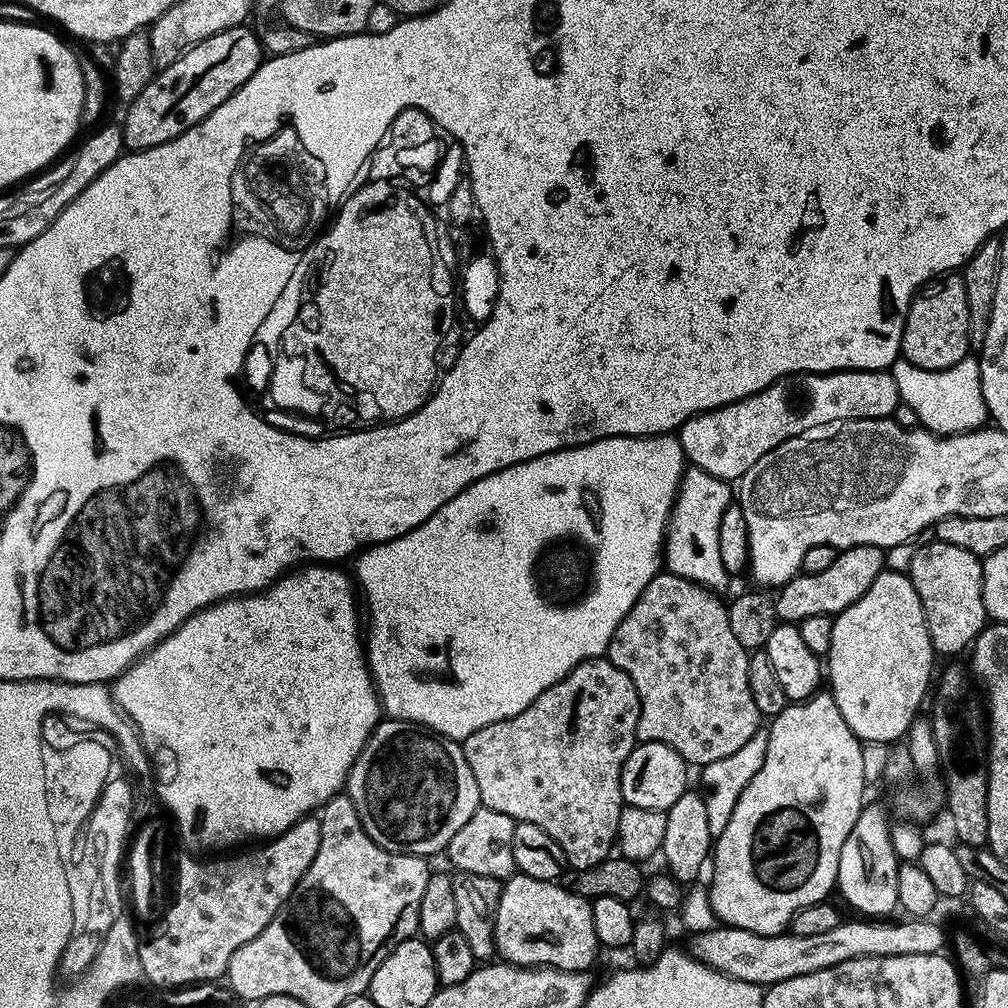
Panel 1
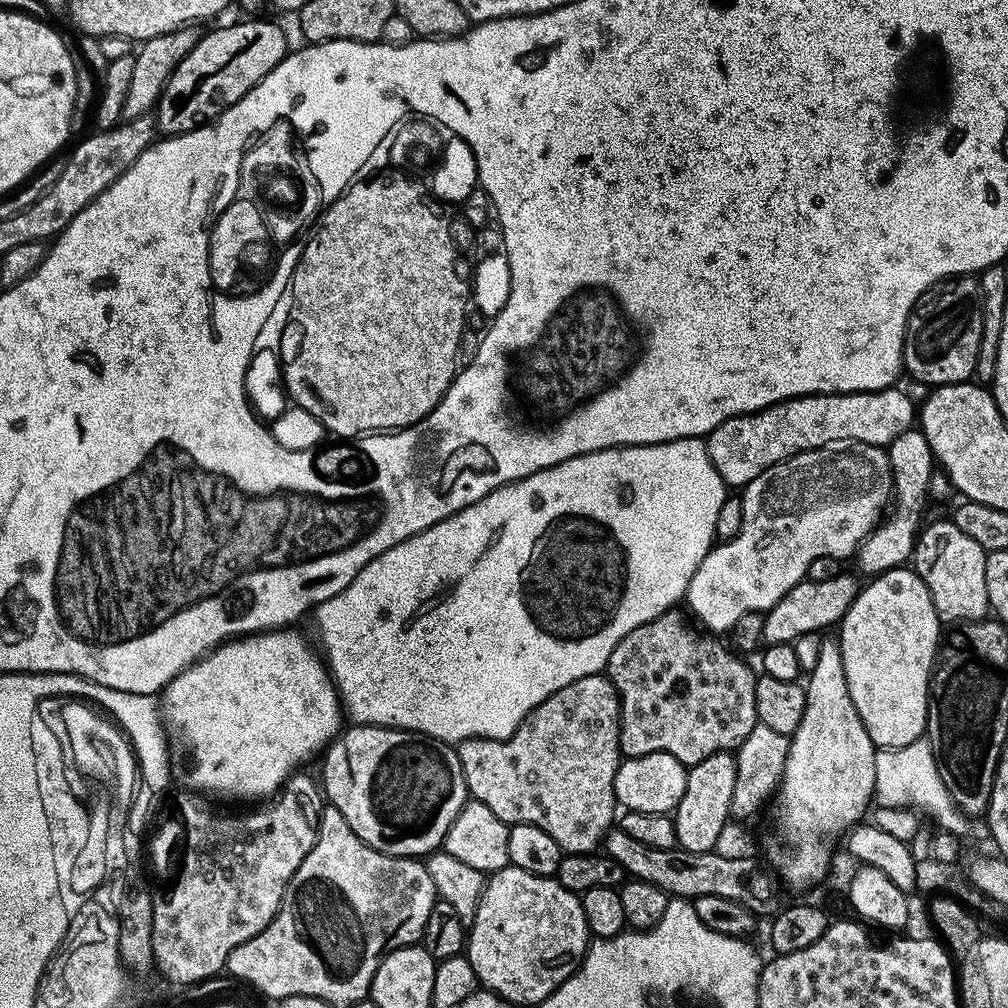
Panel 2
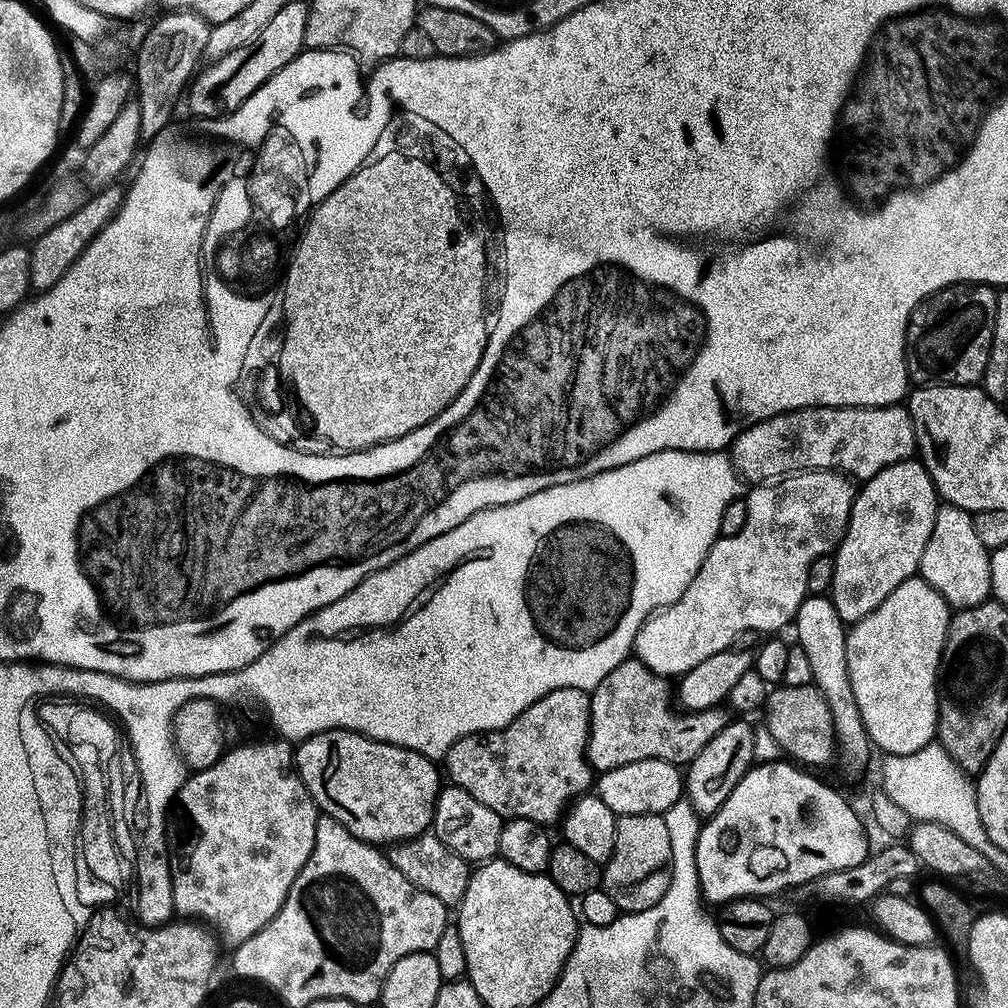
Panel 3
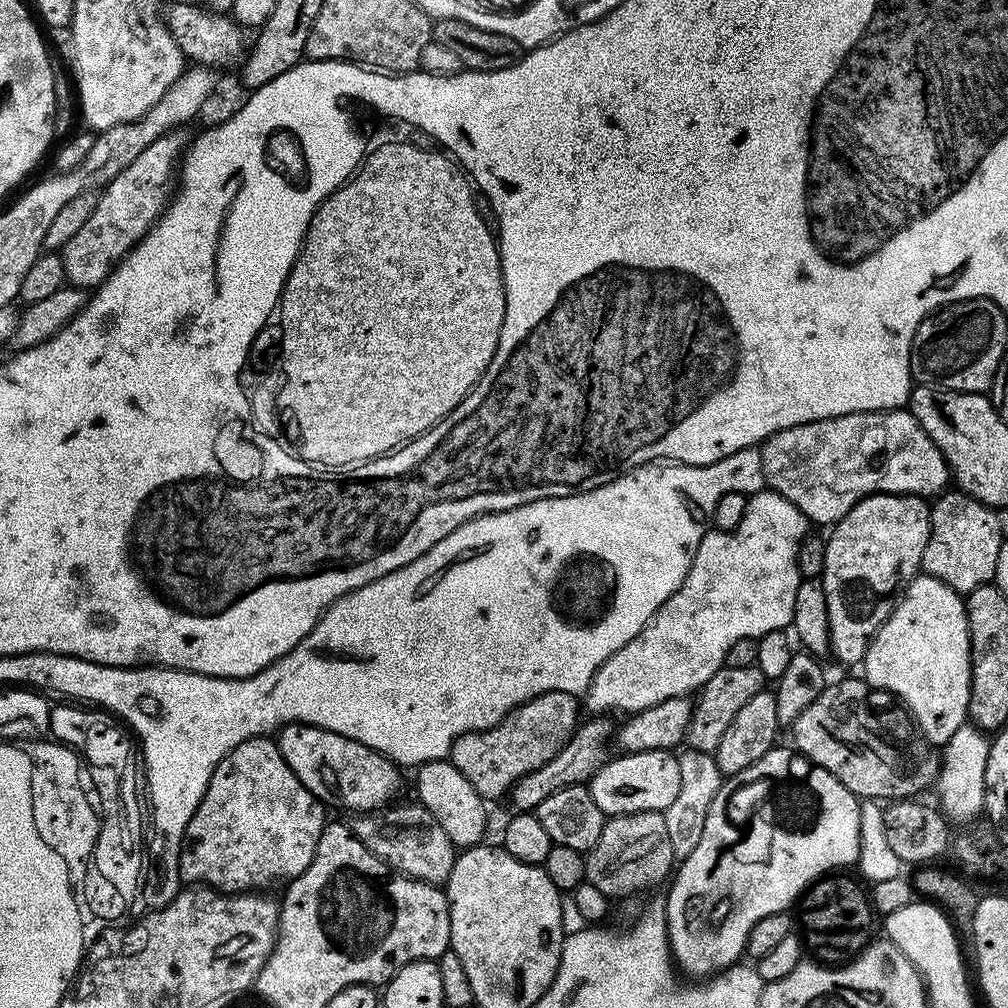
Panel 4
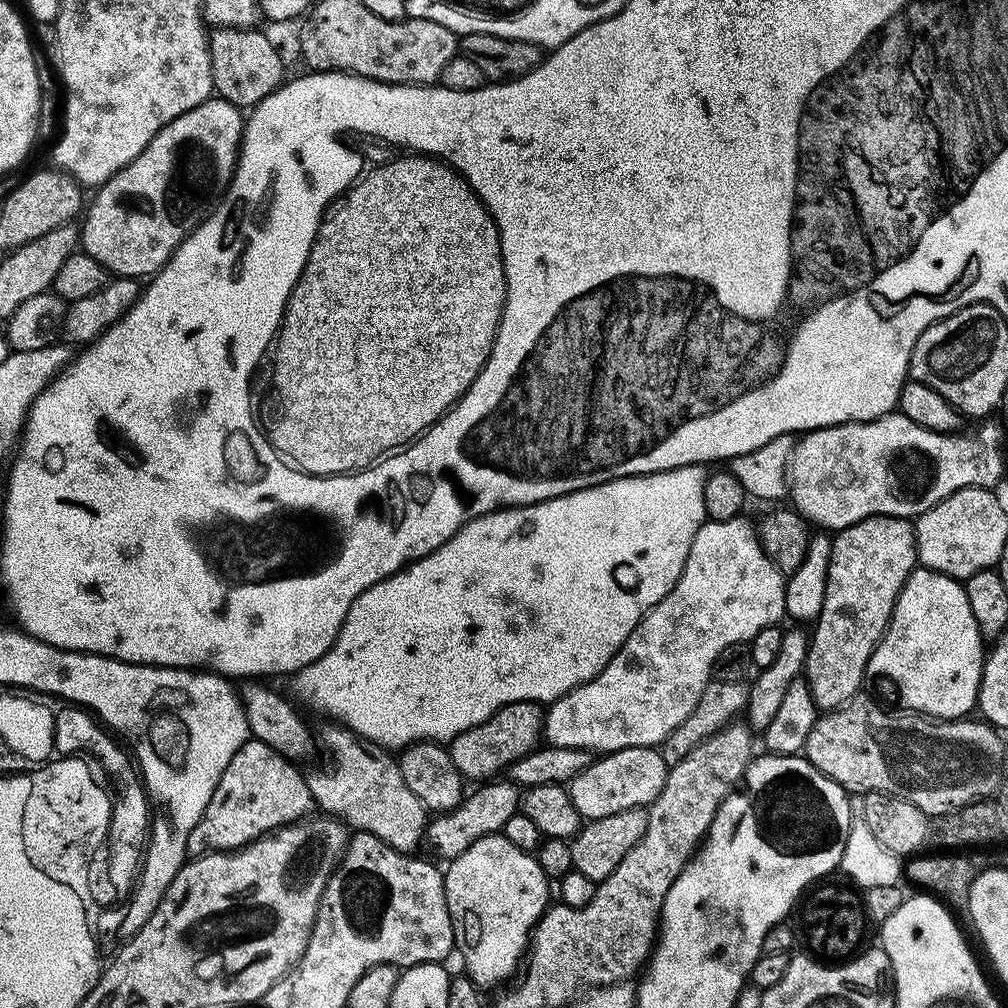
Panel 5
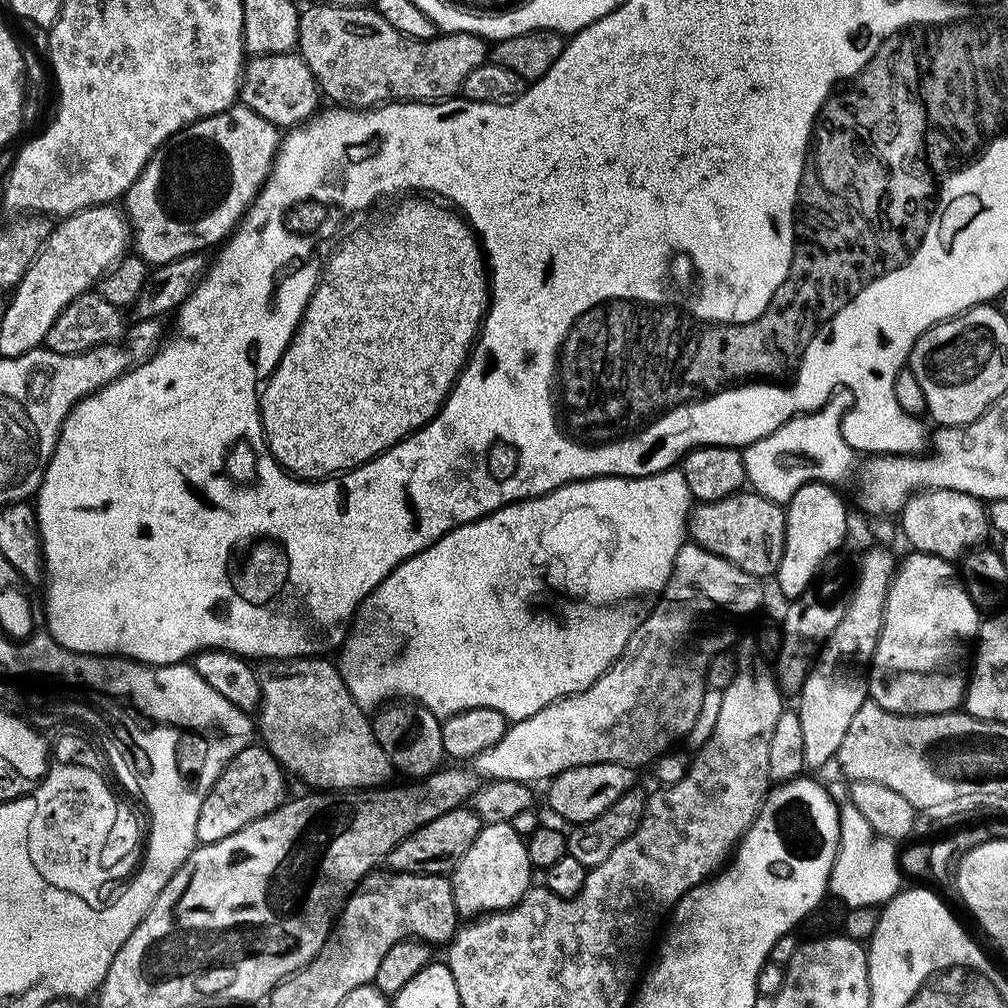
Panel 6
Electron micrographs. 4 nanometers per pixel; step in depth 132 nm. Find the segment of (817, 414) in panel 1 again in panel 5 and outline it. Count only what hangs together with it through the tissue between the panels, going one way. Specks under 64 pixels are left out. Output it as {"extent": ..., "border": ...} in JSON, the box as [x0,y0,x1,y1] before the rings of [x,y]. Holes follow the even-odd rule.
{"extent":[788,410,1004,534],"border":[[[893,410],[880,416],[876,420],[851,420],[848,424],[835,424],[829,428],[816,428],[813,432],[803,433],[793,443],[792,457],[788,460],[788,492],[790,493],[791,507],[800,512],[805,519],[811,522],[817,529],[827,530],[835,534],[841,532],[846,526],[854,526],[854,522],[862,522],[871,516],[903,516],[915,518],[921,516],[930,506],[942,502],[950,494],[954,494],[963,488],[991,488],[997,487],[996,483],[1004,476],[1004,432],[996,424],[984,422],[973,436],[960,436],[961,434],[949,434],[946,432],[935,432],[929,428],[918,426],[909,416],[905,416],[899,410]]]}

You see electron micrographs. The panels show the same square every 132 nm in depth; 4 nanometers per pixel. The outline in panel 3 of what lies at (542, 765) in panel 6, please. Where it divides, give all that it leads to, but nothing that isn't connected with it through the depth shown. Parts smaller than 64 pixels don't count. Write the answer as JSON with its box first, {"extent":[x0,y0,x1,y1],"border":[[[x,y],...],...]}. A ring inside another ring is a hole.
{"extent":[634,468,858,677],"border":[[[831,468],[793,472],[791,476],[753,488],[756,489],[746,496],[746,526],[742,526],[742,530],[733,536],[720,536],[708,551],[708,557],[702,562],[698,574],[694,574],[690,586],[686,586],[682,598],[667,608],[653,612],[638,630],[634,645],[635,659],[641,660],[647,668],[662,677],[683,676],[698,666],[698,662],[706,662],[710,654],[733,647],[736,636],[744,630],[776,634],[779,628],[787,624],[789,627],[796,619],[800,603],[809,595],[807,572],[811,564],[820,556],[829,555],[840,543],[852,513],[852,501],[858,491],[857,485],[845,473]]]}

